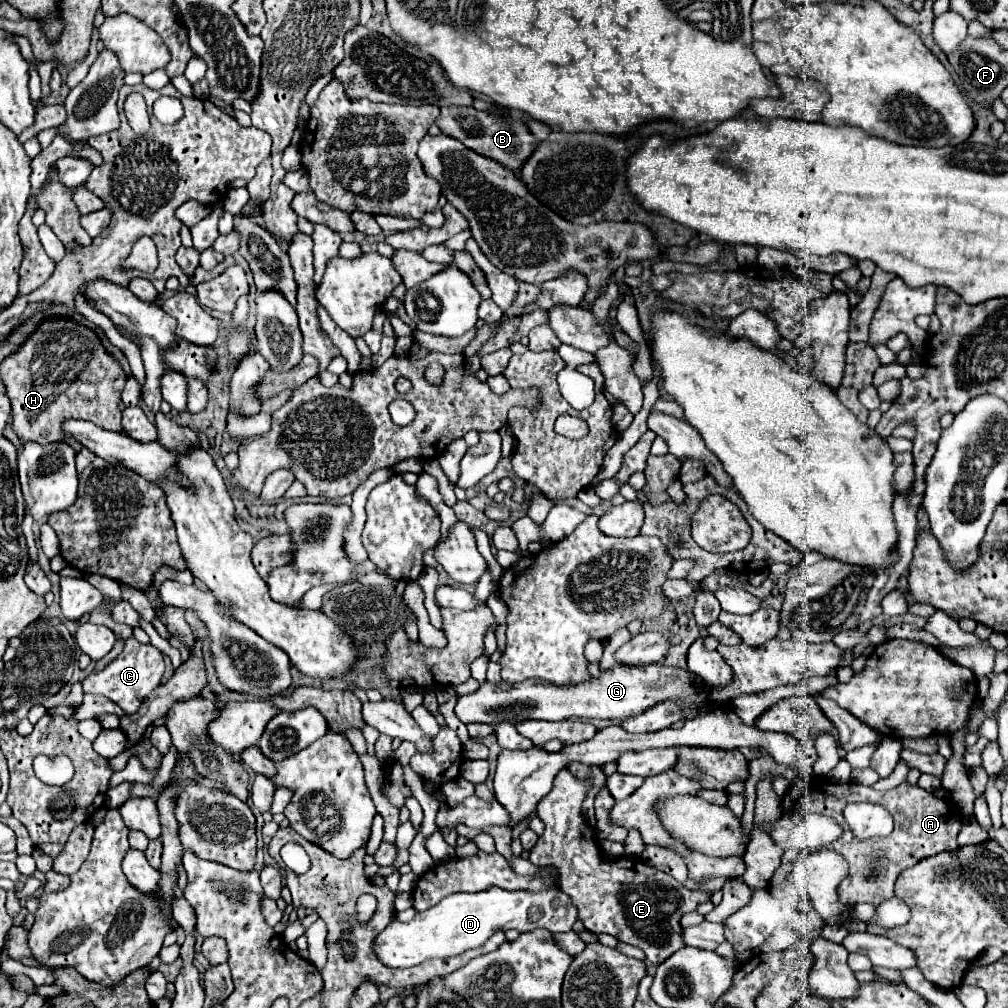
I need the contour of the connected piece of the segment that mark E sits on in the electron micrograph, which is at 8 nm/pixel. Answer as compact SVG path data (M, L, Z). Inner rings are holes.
M568 770L556 774L554 788L536 808L546 830L530 850L530 862L556 866L560 870L560 888L576 902L578 918L588 932L610 934L624 944L644 950L652 964L662 964L684 946L680 938L680 916L696 910L698 904L710 900L710 896L684 888L678 880L644 864L640 858L624 856L612 862L602 860L596 832L588 828L580 810L586 798L584 786L586 782L574 778ZM556 800L560 812L556 812Z

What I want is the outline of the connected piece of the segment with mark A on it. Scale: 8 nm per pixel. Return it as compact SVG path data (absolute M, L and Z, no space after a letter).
M854 782L848 784L826 784L818 790L808 790L808 798L824 798L824 814L838 820L844 830L848 828L842 816L842 810L850 802L876 802L886 804L888 812L894 818L894 830L890 836L878 836L860 840L852 832L844 832L842 838L836 844L830 844L834 852L840 852L844 860L848 862L848 876L844 882L838 884L838 896L844 906L854 906L860 902L868 902L872 906L878 906L880 902L894 896L894 882L900 876L902 870L914 866L918 860L926 858L926 854L938 854L938 852L950 852L958 848L956 836L962 828L964 814L950 798L936 798L934 794L912 786L908 782L900 784L898 788L892 788L888 792L876 792L868 786L860 786Z

